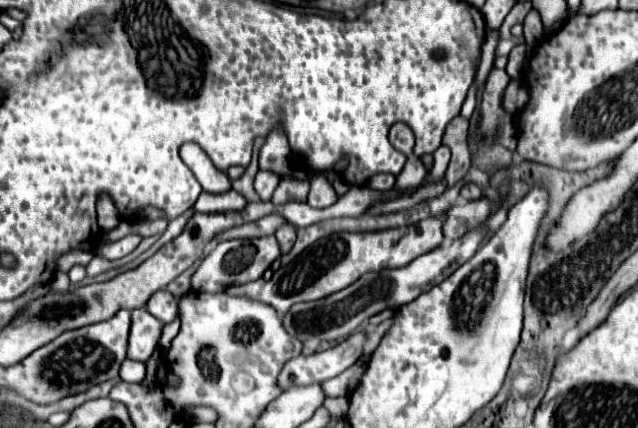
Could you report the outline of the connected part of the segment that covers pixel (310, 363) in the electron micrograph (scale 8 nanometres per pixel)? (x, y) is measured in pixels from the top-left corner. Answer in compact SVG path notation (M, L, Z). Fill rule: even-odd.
M358 331L346 337L336 347L330 347L326 351L320 351L308 357L298 355L290 359L278 377L280 387L288 389L294 385L324 383L326 379L340 375L344 369L352 367L362 357L366 339L368 339L368 331Z

